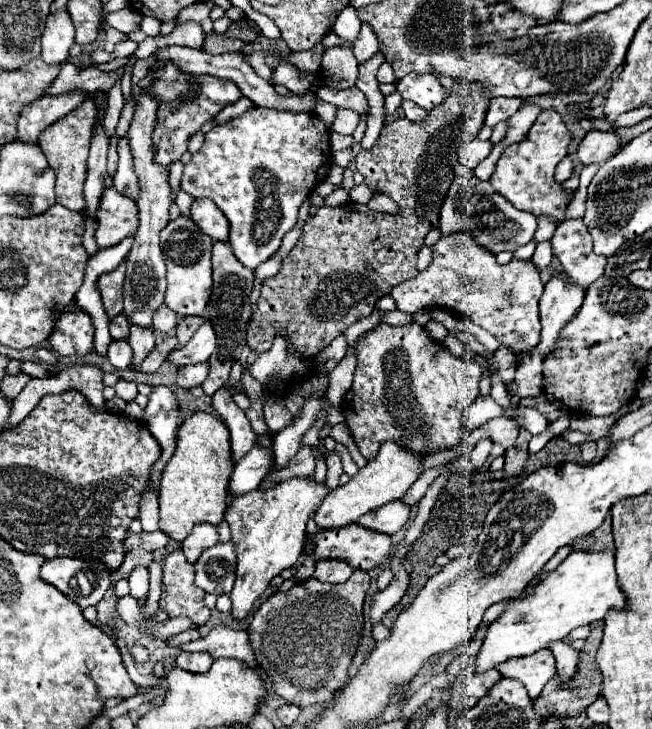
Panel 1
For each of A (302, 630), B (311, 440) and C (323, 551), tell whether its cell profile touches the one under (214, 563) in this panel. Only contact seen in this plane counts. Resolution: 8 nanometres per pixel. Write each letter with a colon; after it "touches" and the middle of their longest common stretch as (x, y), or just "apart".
A: apart
B: apart
C: apart

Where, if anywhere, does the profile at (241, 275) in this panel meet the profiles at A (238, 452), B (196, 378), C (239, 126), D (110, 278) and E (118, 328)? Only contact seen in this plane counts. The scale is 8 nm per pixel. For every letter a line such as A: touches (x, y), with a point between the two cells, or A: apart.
A: touches (218, 390)
B: touches (206, 374)
C: touches (237, 258)
D: apart
E: apart

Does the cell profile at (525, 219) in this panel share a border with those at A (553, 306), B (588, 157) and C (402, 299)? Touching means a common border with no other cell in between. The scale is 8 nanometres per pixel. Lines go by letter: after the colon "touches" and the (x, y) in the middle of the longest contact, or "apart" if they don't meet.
A: apart
B: apart
C: touches (474, 239)

